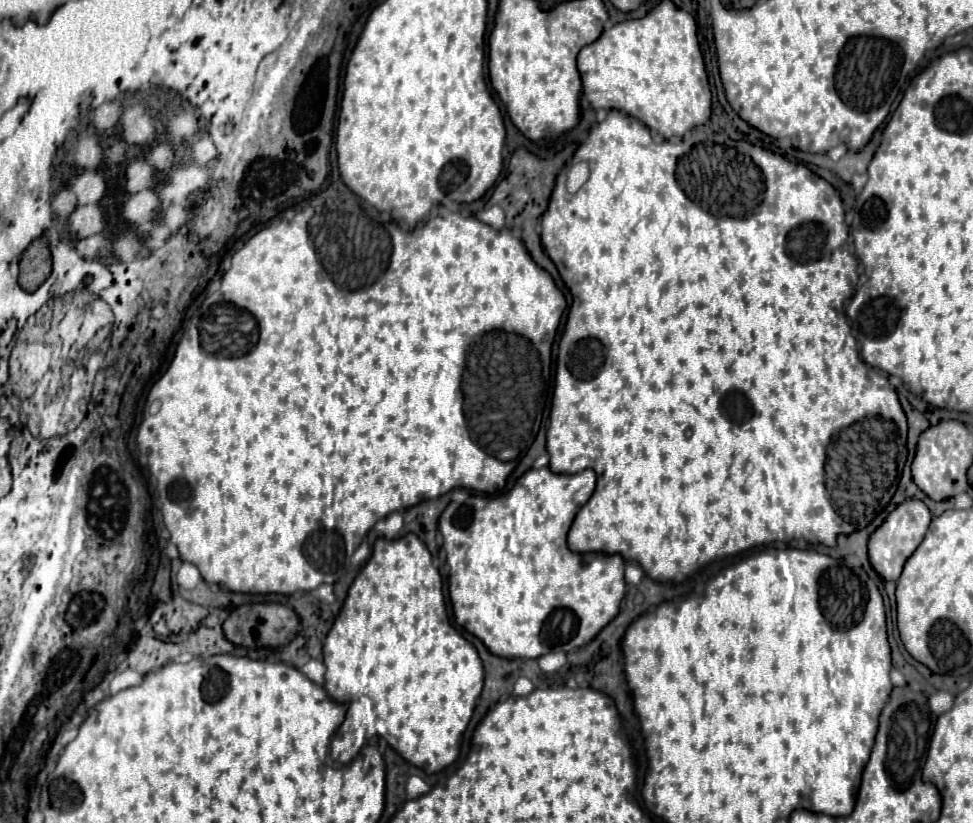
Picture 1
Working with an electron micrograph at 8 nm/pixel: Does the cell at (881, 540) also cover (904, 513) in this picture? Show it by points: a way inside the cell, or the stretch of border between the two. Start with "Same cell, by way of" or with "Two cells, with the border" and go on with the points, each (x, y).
Same cell, by way of (901, 530)

